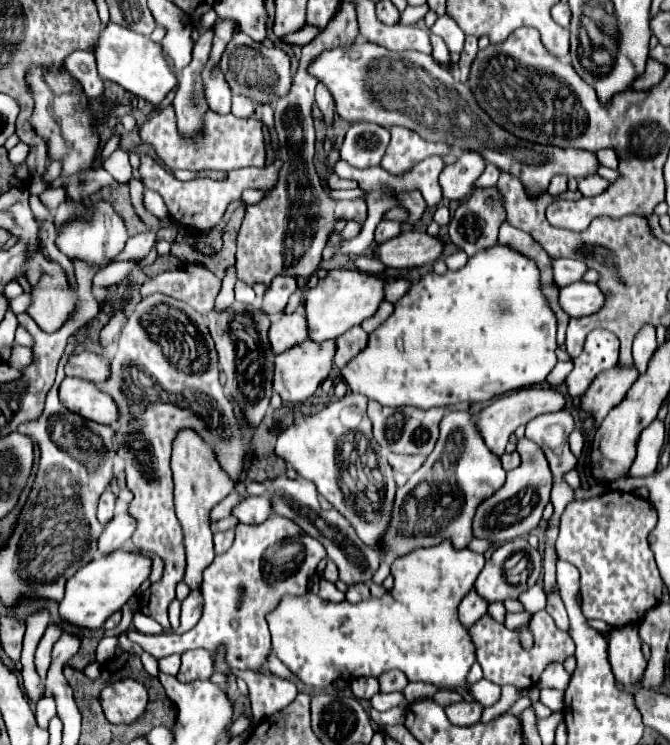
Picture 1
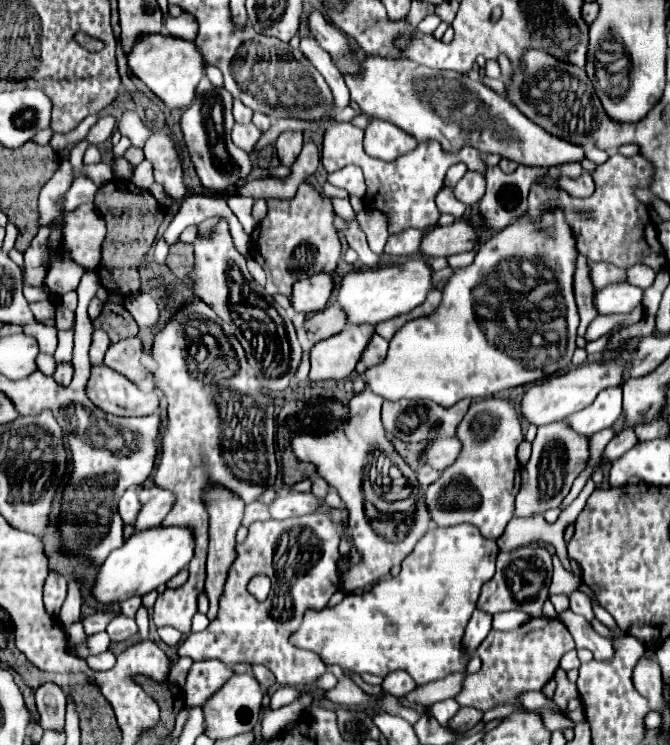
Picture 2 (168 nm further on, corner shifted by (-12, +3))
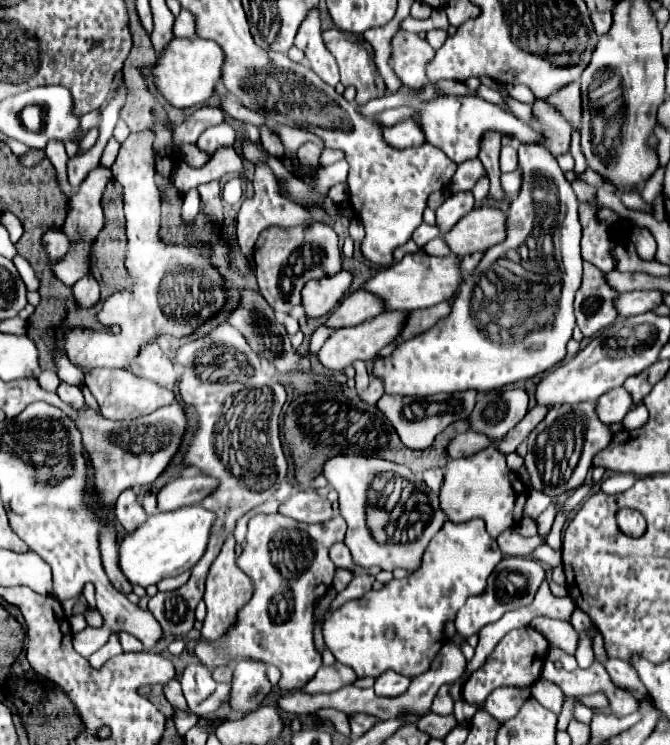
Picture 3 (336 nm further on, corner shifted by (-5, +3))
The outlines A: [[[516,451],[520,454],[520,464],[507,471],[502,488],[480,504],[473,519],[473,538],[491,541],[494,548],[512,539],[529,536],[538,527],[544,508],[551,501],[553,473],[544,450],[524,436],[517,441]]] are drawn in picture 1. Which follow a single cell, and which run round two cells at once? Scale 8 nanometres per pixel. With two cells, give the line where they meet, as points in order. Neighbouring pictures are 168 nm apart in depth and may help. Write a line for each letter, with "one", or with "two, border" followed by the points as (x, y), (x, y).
A: one

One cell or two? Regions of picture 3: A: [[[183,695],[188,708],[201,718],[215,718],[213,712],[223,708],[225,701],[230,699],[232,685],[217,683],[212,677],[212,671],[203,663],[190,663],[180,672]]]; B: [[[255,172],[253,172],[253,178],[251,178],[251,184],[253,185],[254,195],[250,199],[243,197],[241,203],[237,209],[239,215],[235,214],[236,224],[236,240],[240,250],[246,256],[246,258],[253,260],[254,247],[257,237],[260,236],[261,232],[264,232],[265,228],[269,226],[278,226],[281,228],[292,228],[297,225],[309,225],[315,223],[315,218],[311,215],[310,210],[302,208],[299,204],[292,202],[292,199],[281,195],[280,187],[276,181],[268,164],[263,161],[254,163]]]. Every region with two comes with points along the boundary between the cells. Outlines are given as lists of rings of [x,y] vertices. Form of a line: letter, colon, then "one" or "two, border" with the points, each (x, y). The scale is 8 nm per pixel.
A: one
B: one

